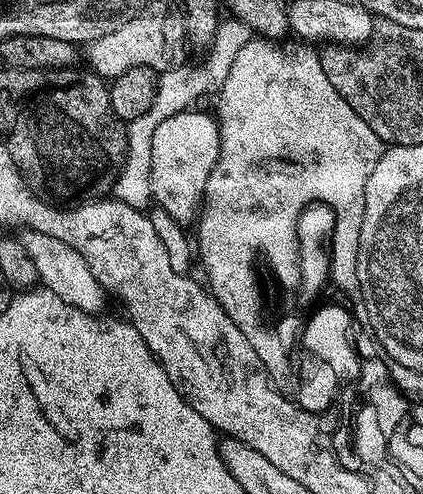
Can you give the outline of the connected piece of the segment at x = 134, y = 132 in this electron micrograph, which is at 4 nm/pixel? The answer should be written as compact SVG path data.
M228 16L226 19L220 20L219 25L215 28L215 37L206 50L208 53L204 61L199 61L196 65L184 63L177 69L168 69L159 73L157 99L153 103L153 107L149 107L149 111L145 111L145 115L141 115L141 119L127 125L127 162L123 164L123 170L119 172L119 177L115 180L114 200L124 201L129 207L141 210L146 210L152 204L151 140L153 131L157 131L157 127L161 123L165 123L165 119L169 119L169 115L188 112L194 106L191 104L198 97L203 97L206 93L218 94L225 79L229 79L233 59L237 59L241 47L245 47L245 43L252 40L251 28L239 18Z

